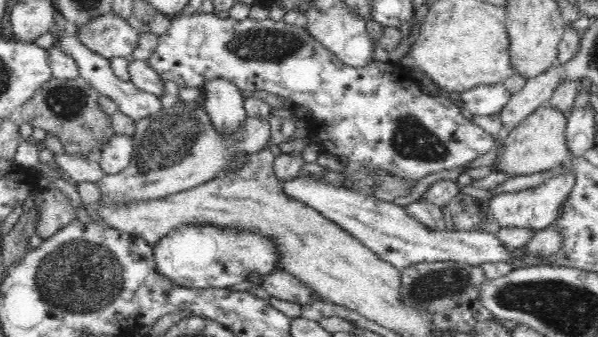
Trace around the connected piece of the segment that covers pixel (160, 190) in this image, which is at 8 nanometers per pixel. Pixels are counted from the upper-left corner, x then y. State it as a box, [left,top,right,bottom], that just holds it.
[96,103,271,200]

